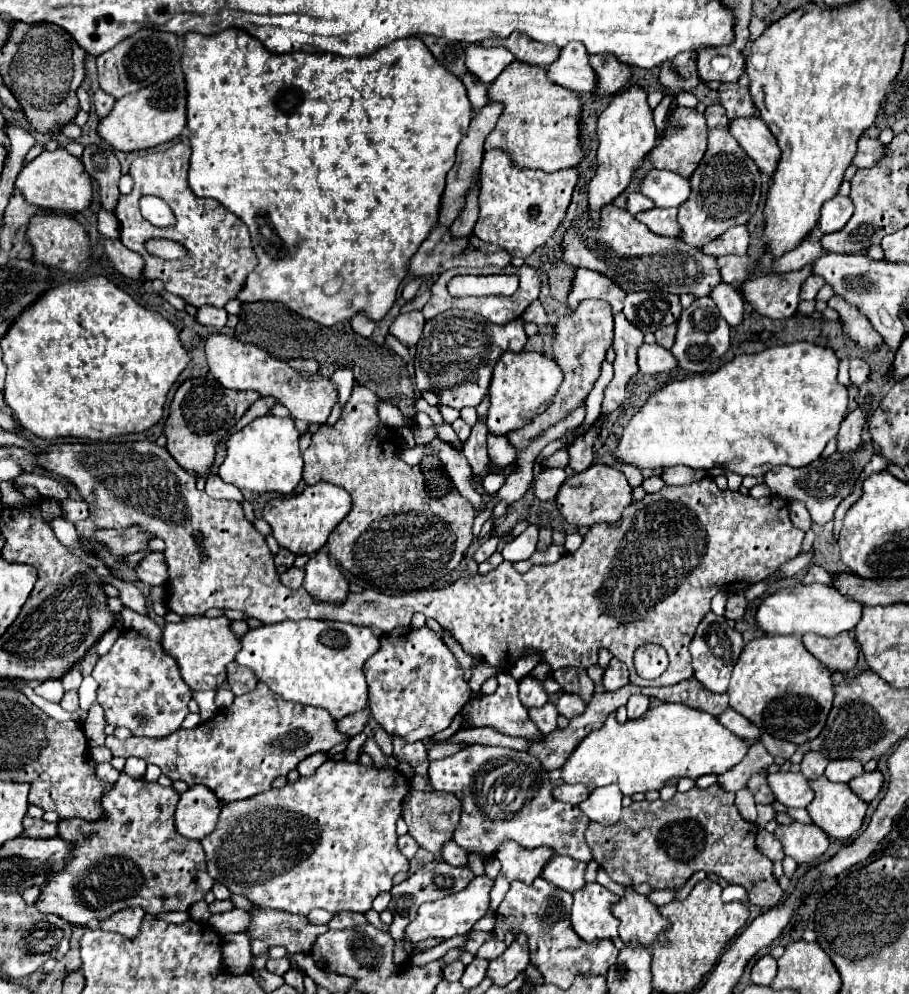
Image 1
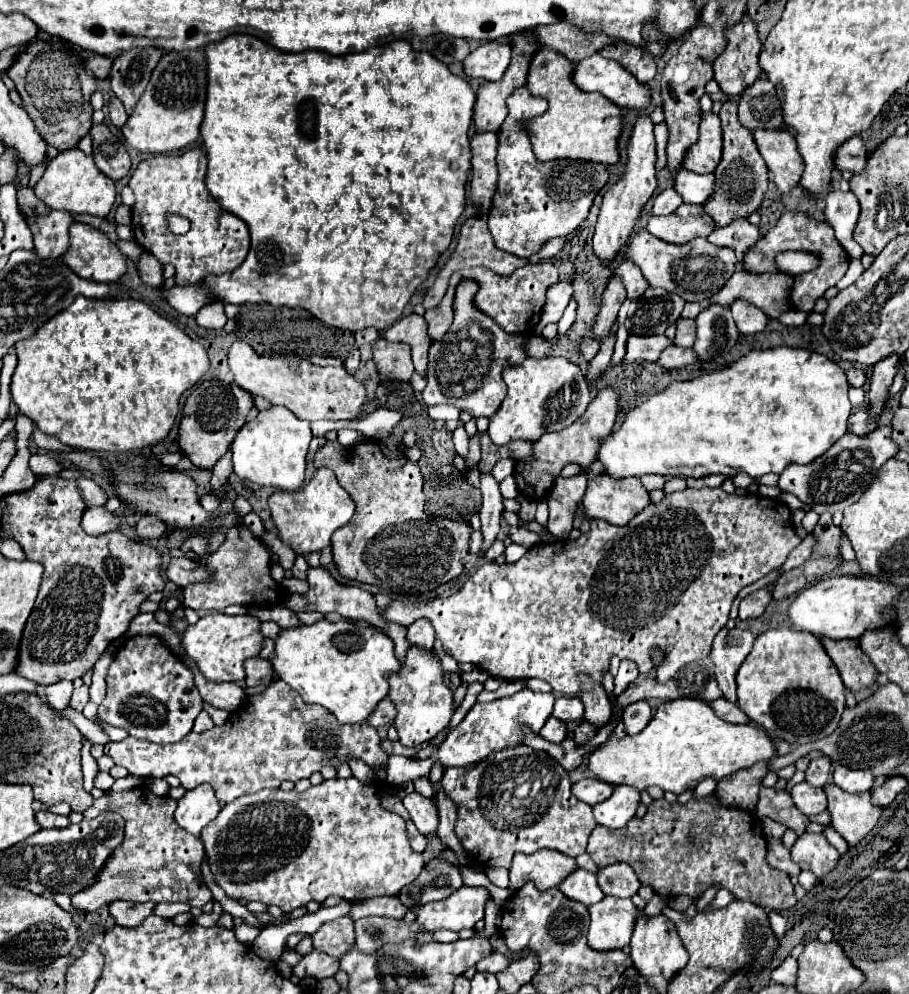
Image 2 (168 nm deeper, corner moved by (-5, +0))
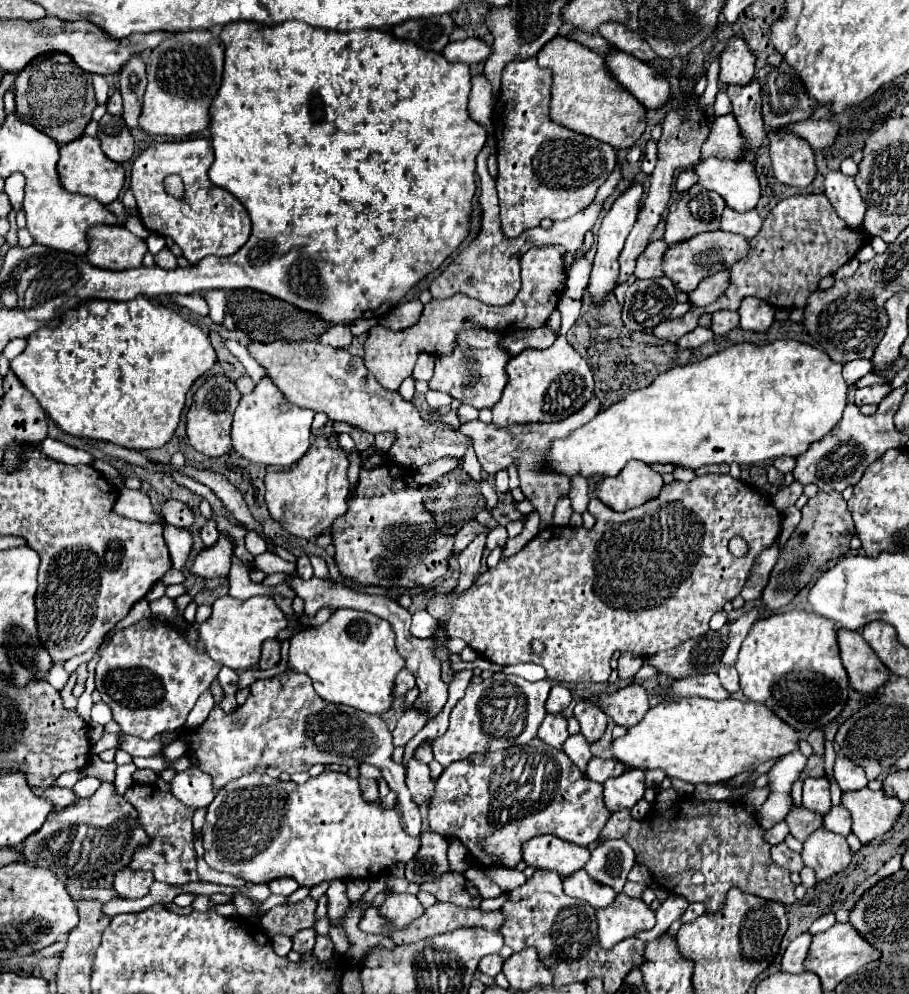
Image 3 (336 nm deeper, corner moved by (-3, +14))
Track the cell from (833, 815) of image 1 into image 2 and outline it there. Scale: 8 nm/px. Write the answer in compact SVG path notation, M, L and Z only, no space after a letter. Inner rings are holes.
M836 784L824 786L828 798L828 812L834 830L850 844L856 846L876 826L882 808L870 804L870 792L844 792Z

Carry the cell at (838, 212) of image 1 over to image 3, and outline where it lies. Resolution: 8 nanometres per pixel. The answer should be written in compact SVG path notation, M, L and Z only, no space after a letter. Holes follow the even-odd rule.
M834 170L826 176L824 188L826 188L824 194L828 196L830 204L838 212L838 216L842 220L846 220L848 226L852 226L852 228L860 226L864 220L866 204L860 198L860 192L854 184L854 178L844 176L840 170Z

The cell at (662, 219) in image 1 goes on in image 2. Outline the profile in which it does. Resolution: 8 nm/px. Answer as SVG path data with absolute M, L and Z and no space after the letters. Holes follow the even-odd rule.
M680 204L680 208L674 214L650 216L646 230L670 244L684 244L694 240L696 236L706 238L714 230L714 222L710 222L704 210L700 214L700 210L702 206Z

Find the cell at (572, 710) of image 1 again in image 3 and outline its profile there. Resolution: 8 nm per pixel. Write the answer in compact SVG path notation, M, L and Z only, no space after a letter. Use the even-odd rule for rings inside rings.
M556 684L552 686L550 690L550 696L546 700L546 712L548 714L558 714L558 712L564 712L564 708L572 702L572 694L568 688L564 688L562 684Z

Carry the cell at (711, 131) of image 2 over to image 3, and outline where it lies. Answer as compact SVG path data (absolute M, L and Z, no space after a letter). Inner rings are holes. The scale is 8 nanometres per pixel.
M734 114L716 118L714 128L710 130L708 140L702 146L702 158L720 158L720 160L740 160L744 156L744 136L736 124Z

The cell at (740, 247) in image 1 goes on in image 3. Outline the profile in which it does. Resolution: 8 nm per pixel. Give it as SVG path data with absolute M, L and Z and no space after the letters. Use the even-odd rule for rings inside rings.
M732 208L724 210L724 220L720 222L720 230L740 234L746 240L752 240L762 228L762 218L756 214L756 210L750 212L736 212Z

